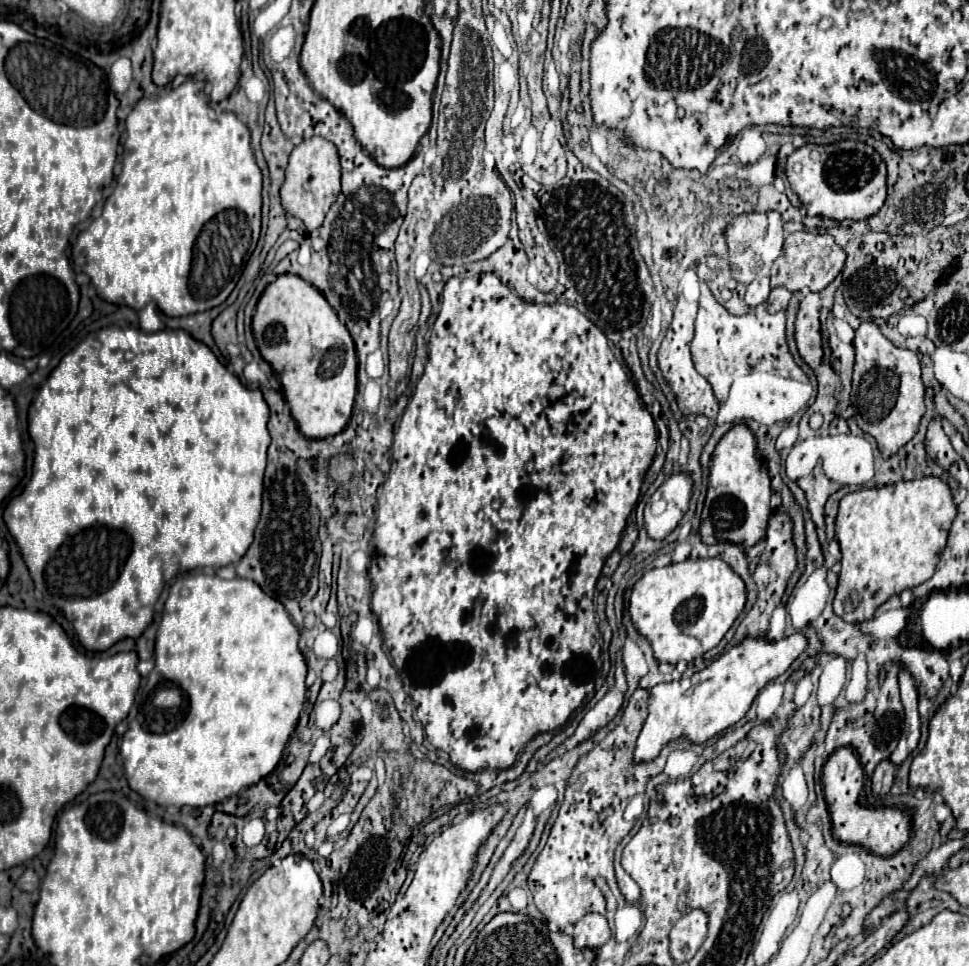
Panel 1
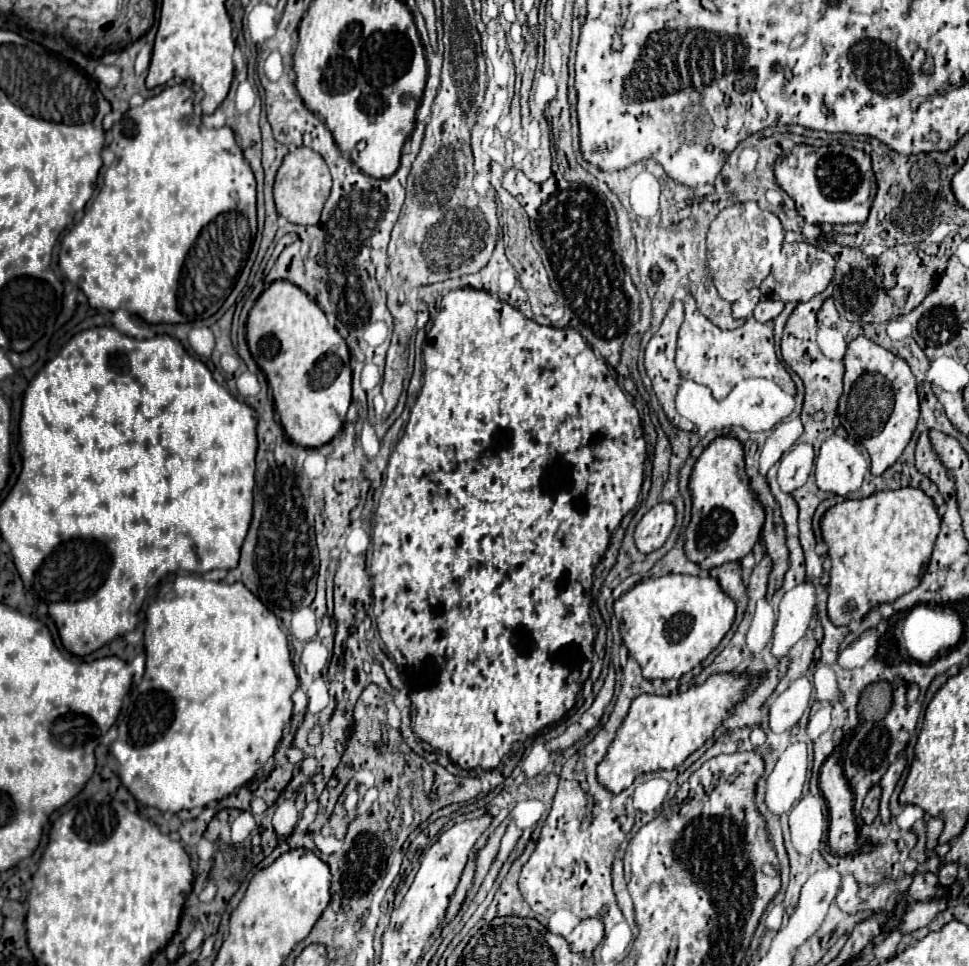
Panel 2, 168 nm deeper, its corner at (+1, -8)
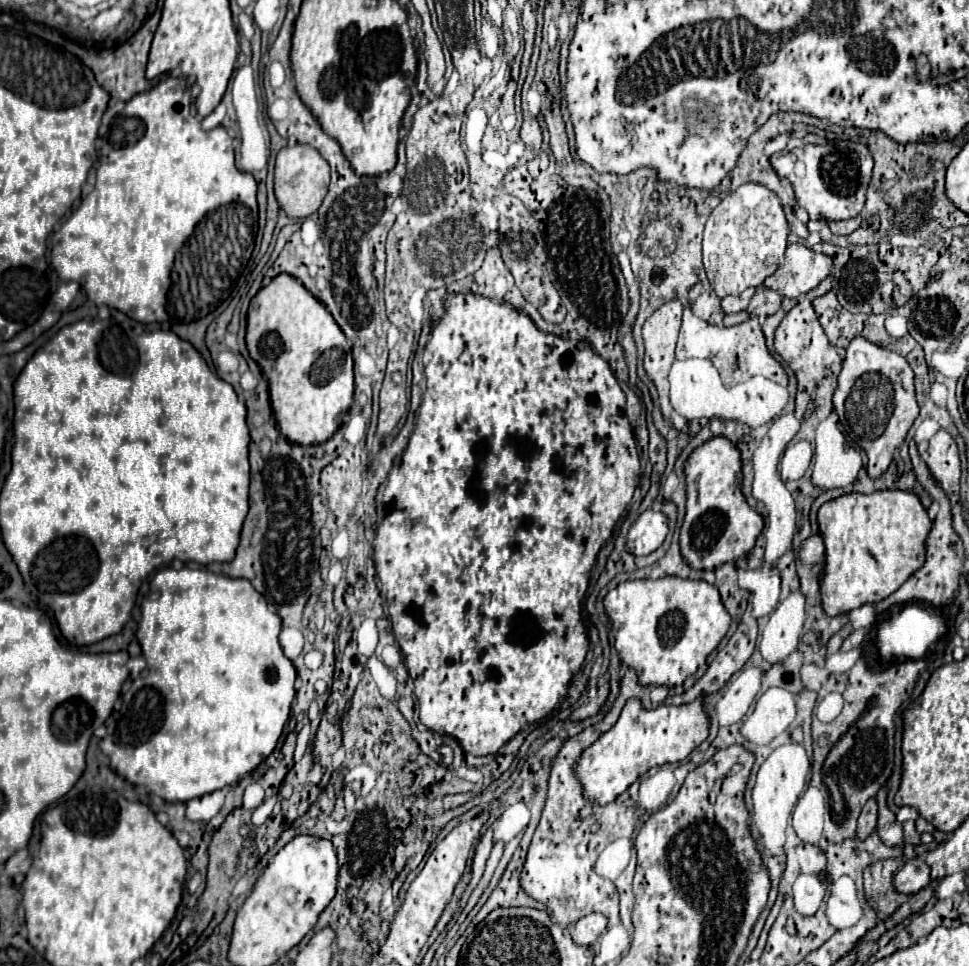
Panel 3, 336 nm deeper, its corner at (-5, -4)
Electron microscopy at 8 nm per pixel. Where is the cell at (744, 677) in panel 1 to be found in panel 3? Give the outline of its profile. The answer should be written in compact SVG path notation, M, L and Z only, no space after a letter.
M632 698L622 708L618 722L580 754L572 772L582 786L584 798L604 806L618 794L626 792L628 786L632 786L650 768L686 760L688 754L706 740L706 736L708 716L704 712L702 698L684 706L662 704L654 710L642 708L640 700Z

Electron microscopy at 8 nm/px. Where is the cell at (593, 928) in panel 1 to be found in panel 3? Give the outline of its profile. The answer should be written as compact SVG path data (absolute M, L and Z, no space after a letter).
M588 914L588 916L580 918L576 924L570 926L572 940L578 946L592 946L596 942L596 938L604 932L606 922L608 920L604 914Z

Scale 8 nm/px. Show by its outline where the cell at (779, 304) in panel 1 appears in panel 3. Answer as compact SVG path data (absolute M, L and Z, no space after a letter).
M760 286L748 304L748 314L766 318L766 316L776 314L780 310L780 304L782 304L782 296L776 290Z

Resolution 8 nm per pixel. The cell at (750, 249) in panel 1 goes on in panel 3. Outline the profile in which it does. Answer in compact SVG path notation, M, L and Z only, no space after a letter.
M742 184L734 192L730 192L708 216L706 228L704 228L704 240L702 240L702 262L706 276L718 294L718 298L724 298L728 294L742 294L746 288L760 288L762 282L772 276L778 266L784 262L784 250L786 250L786 238L790 234L780 198L768 190L762 184Z

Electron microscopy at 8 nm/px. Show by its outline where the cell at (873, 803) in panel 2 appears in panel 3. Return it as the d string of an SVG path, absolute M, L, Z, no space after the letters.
M872 798L872 800L868 800L868 802L864 804L862 814L860 814L860 818L858 818L858 828L856 828L856 838L858 838L858 840L866 840L868 834L874 832L874 828L876 828L876 818L878 818L878 814L876 814L876 800Z

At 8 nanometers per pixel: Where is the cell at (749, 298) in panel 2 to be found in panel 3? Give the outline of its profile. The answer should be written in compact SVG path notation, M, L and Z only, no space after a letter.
M754 288L744 290L740 296L726 296L726 298L722 300L722 310L728 312L728 314L730 314L730 312L742 312L742 310L746 310L752 294L754 294Z

